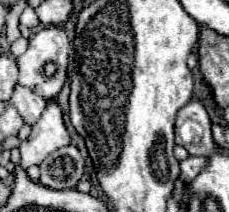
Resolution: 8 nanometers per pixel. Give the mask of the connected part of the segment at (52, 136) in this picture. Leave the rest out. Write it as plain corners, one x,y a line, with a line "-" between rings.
56,103
46,105
40,121
34,125
30,137
20,143
20,167
26,171
32,165
40,165
52,151
70,145
72,139
66,131
62,111

